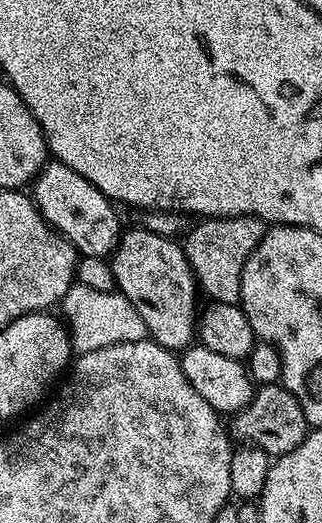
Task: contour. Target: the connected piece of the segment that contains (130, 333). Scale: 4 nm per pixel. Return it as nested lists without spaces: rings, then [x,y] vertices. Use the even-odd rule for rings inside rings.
[[[81,283],[71,285],[60,302],[65,328],[70,331],[70,343],[75,354],[100,351],[100,347],[112,347],[116,343],[136,343],[147,340],[144,319],[123,293],[96,291]]]

